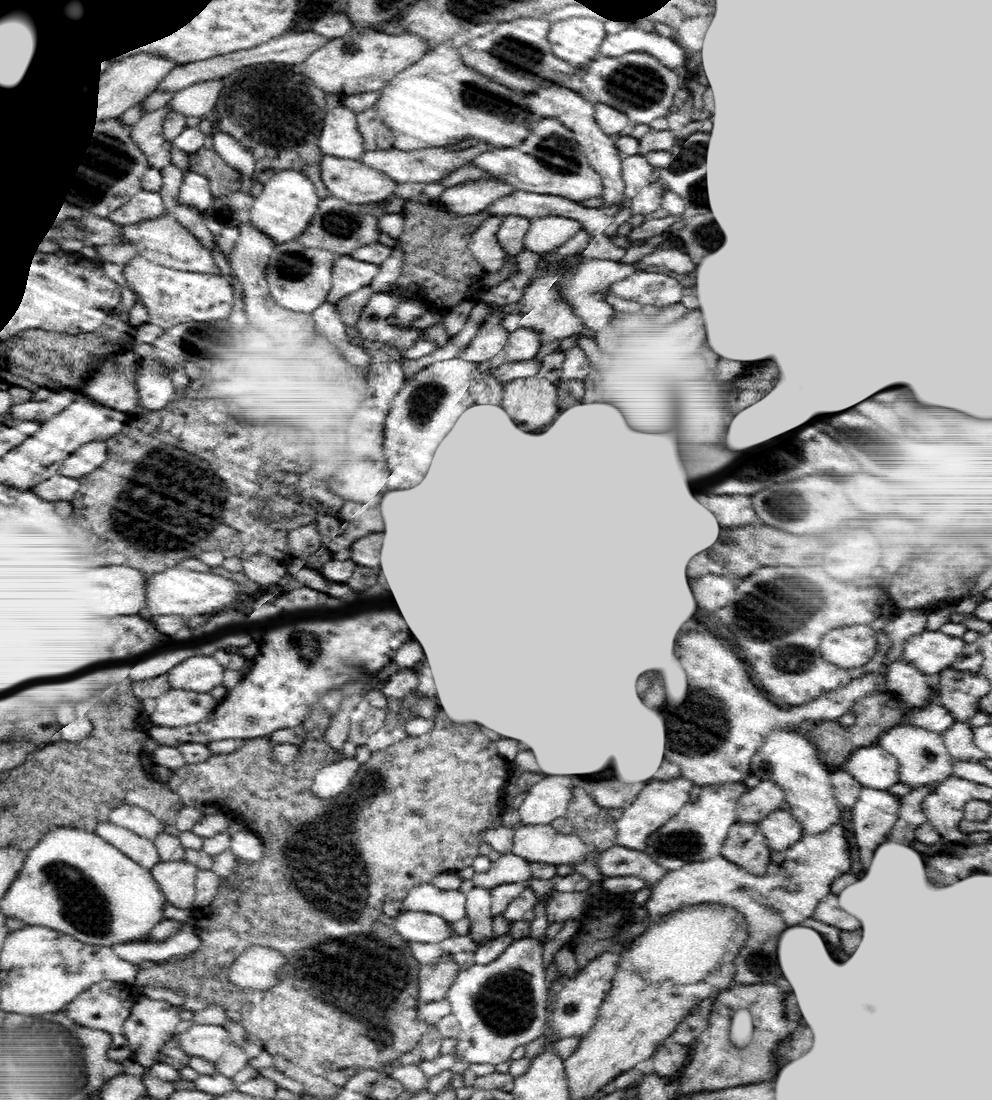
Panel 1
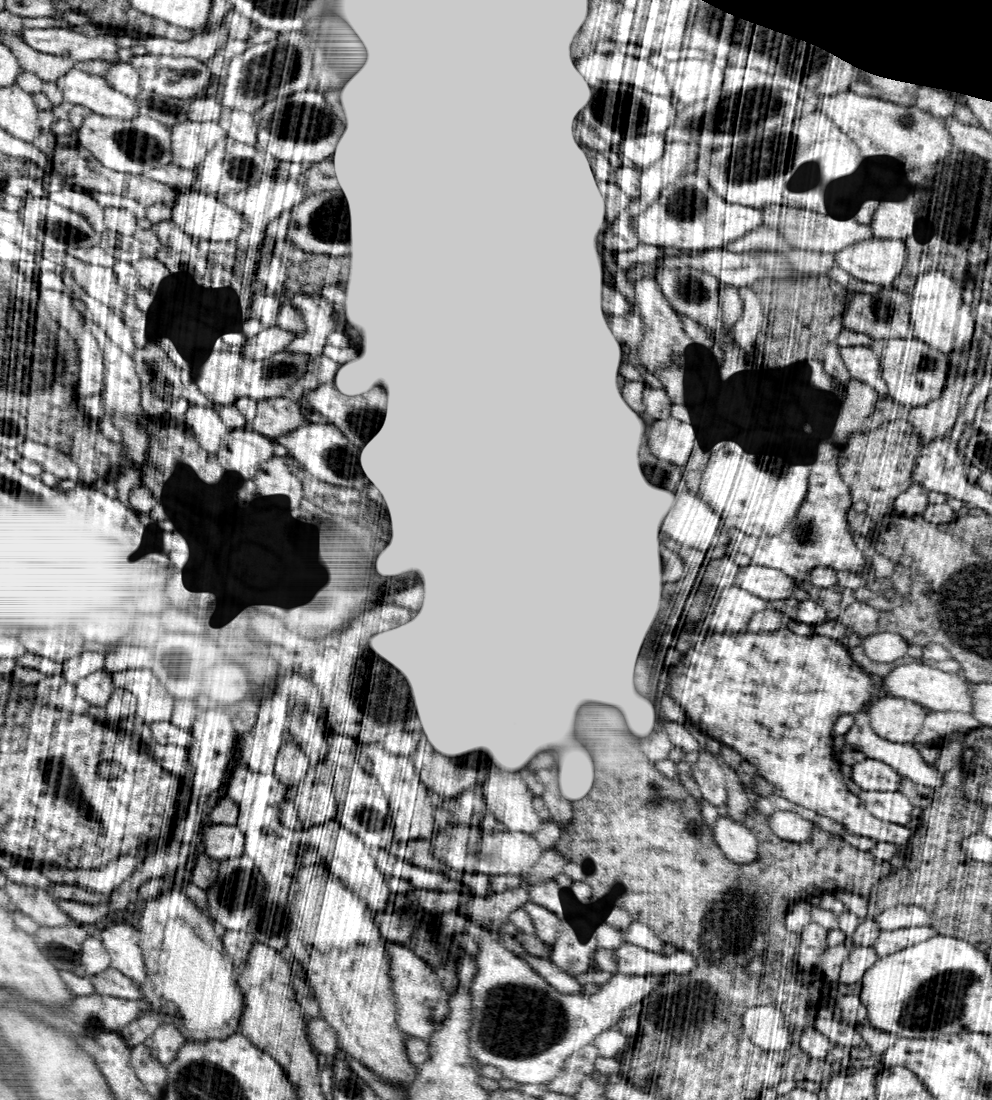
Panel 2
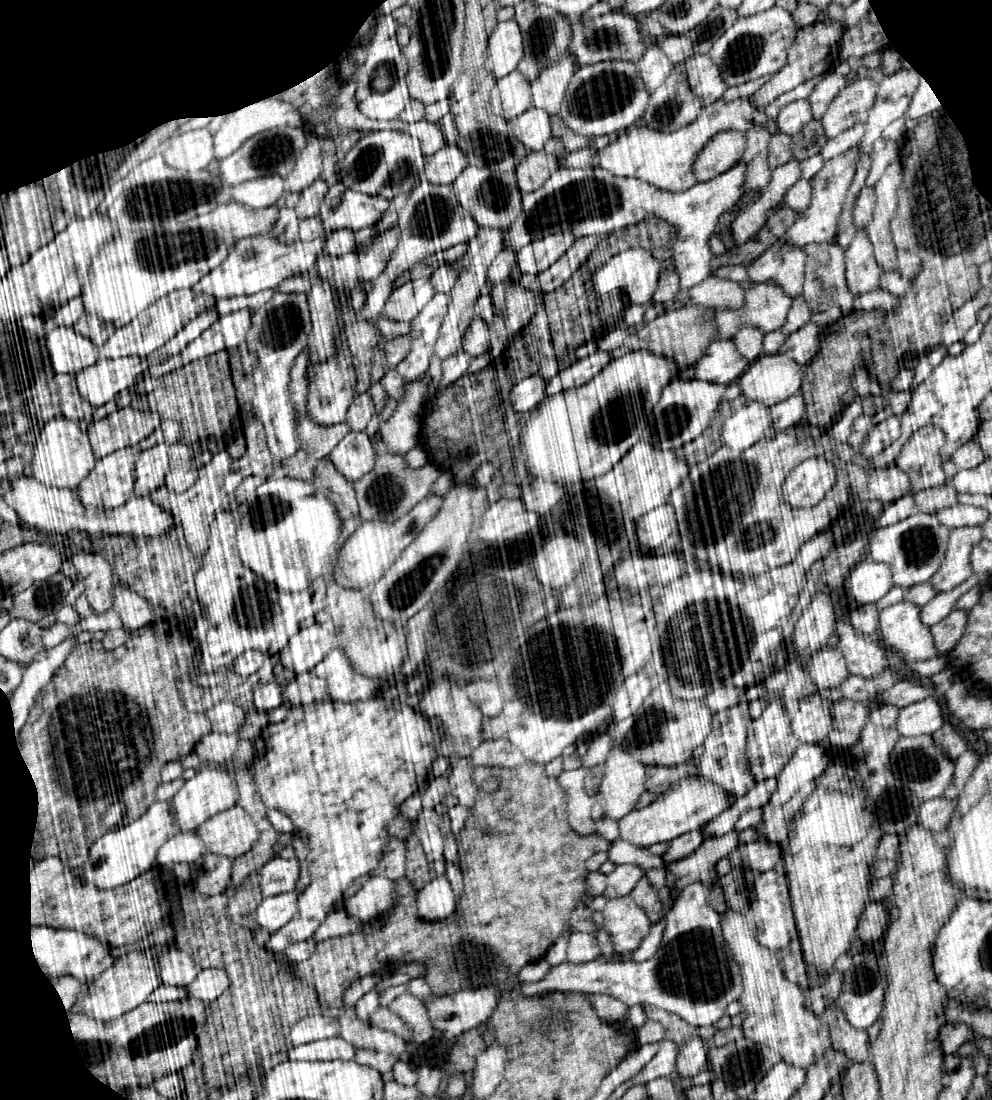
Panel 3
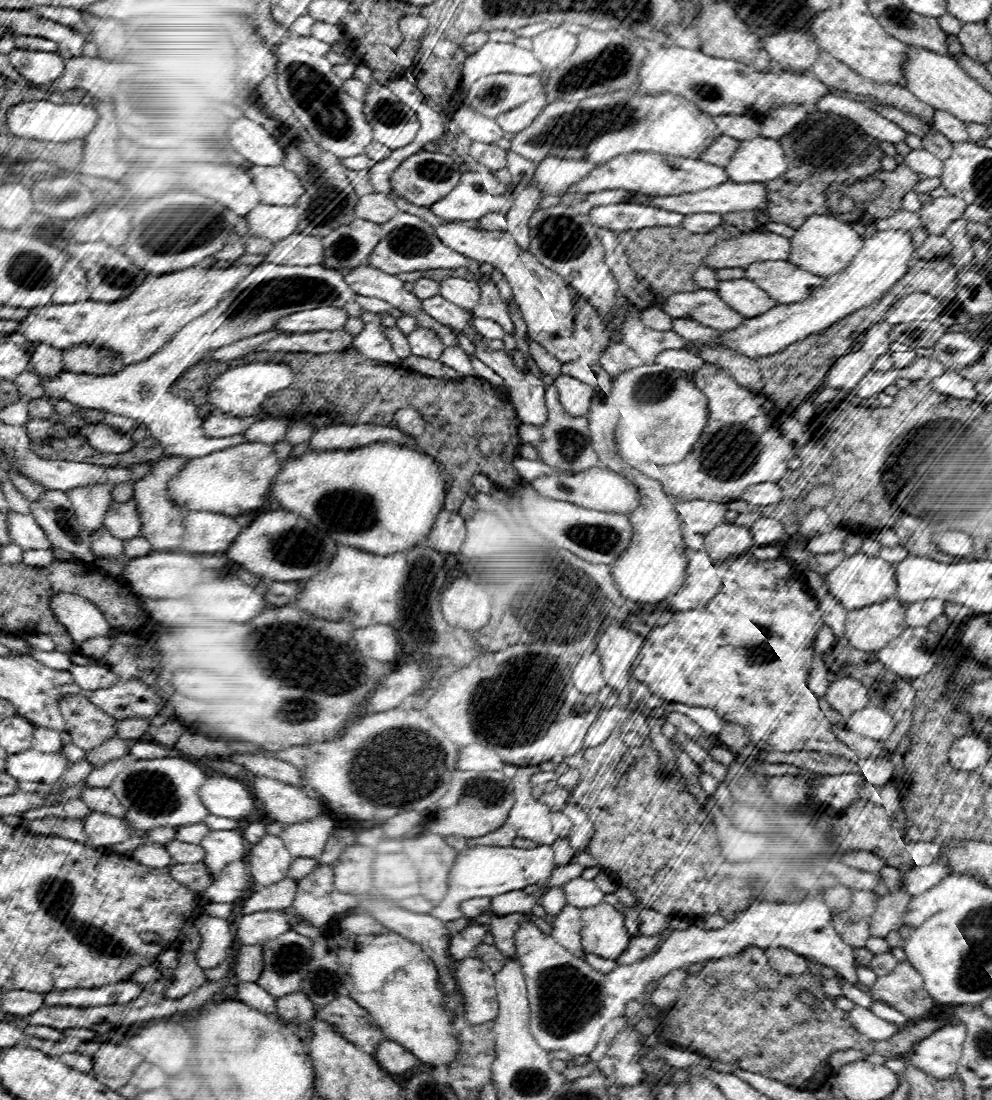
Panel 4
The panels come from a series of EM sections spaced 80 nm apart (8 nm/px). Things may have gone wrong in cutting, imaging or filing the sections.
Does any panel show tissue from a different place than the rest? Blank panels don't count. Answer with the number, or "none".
none

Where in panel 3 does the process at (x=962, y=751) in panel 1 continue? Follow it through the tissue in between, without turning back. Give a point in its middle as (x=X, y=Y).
(x=929, y=501)

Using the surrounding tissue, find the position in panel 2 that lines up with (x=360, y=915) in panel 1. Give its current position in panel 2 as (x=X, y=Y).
(x=698, y=960)

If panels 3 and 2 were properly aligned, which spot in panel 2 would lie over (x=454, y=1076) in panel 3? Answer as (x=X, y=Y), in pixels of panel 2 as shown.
(x=791, y=1017)

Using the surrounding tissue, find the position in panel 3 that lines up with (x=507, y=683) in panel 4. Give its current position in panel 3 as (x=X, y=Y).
(x=567, y=646)

